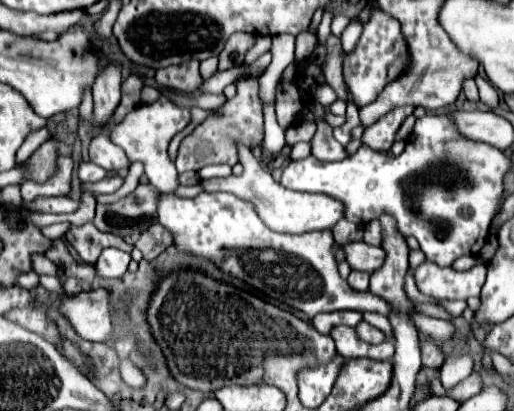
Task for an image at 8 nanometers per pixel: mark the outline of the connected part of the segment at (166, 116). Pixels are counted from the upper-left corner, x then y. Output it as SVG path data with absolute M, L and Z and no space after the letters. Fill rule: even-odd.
M160 97L152 105L138 105L123 121L112 125L110 133L108 133L108 139L114 145L122 147L132 163L134 161L142 161L144 163L146 177L150 181L154 181L154 187L160 193L172 193L172 191L176 191L180 187L180 183L178 183L178 171L176 171L174 163L170 161L166 149L168 149L170 139L178 131L182 131L188 125L188 121L190 121L190 111L188 109L180 109L170 99Z

